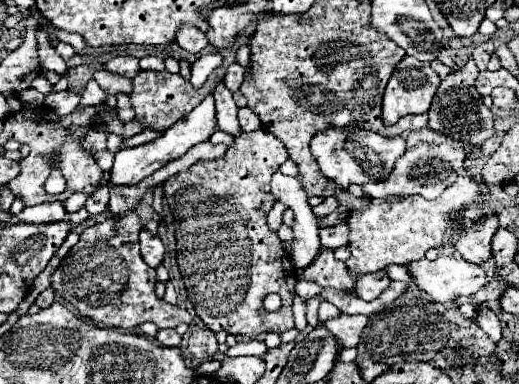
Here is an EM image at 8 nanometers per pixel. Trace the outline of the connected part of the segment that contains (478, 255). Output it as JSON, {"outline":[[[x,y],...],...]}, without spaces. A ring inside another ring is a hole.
{"outline":[[[486,213],[484,221],[480,225],[472,225],[468,229],[456,231],[450,241],[454,249],[468,261],[482,265],[492,257],[490,253],[490,241],[498,229],[498,217],[496,213]]]}

